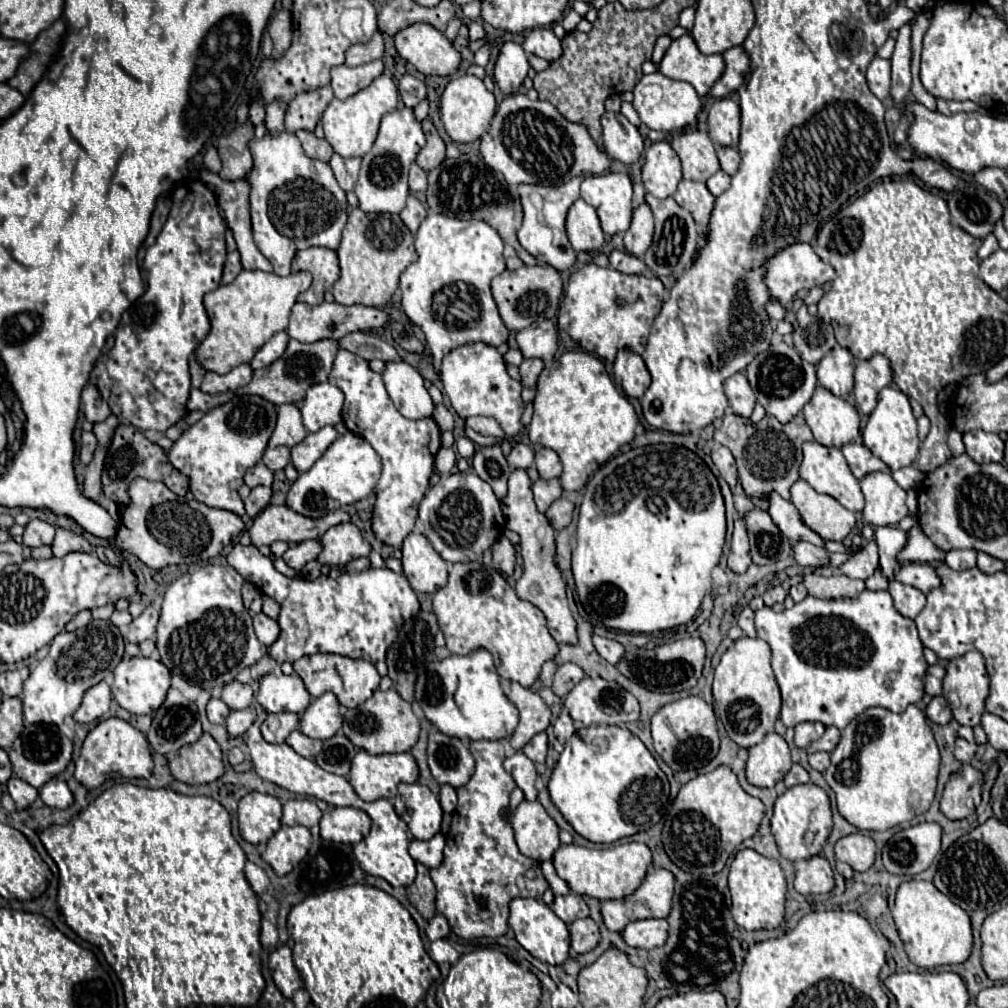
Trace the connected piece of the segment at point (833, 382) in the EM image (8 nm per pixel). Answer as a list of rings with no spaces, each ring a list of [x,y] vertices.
[[[836,346],[834,350],[830,350],[830,354],[816,364],[816,370],[818,370],[820,386],[828,388],[832,394],[846,398],[852,392],[854,356],[846,348]]]

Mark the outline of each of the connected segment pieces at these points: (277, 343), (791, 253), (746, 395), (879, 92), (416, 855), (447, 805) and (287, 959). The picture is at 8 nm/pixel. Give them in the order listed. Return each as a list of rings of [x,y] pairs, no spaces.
[[[276,332],[258,352],[258,358],[264,362],[264,366],[270,366],[274,360],[278,360],[288,344],[288,334],[286,332]]]
[[[796,242],[796,244],[790,244],[786,248],[782,248],[778,254],[770,256],[764,260],[764,284],[770,292],[770,298],[776,298],[782,306],[792,302],[794,294],[800,290],[800,288],[814,288],[814,286],[822,286],[826,282],[832,282],[836,278],[836,272],[832,270],[832,266],[824,264],[816,252],[812,250],[810,244],[806,242]]]
[[[736,372],[730,378],[726,378],[724,392],[736,414],[740,414],[744,418],[748,418],[752,414],[756,398],[754,398],[754,392],[750,390],[750,384],[748,384],[744,372]]]
[[[874,56],[874,60],[868,66],[866,80],[868,80],[870,90],[880,100],[888,98],[890,96],[890,62],[884,60],[884,58],[880,58],[880,56]]]
[[[436,834],[430,840],[412,840],[410,842],[410,856],[424,864],[426,868],[436,868],[442,862],[442,850],[444,850],[444,836]]]
[[[444,784],[442,788],[440,788],[440,806],[442,806],[442,810],[444,812],[452,812],[454,810],[454,806],[456,806],[456,790],[452,788],[452,786],[448,786],[448,784]]]
[[[282,944],[280,948],[276,948],[270,954],[268,966],[270,966],[272,978],[274,978],[278,990],[282,992],[284,998],[292,998],[292,994],[298,988],[302,988],[302,978],[300,978],[300,972],[296,970],[296,966],[292,962],[292,950],[288,944]]]

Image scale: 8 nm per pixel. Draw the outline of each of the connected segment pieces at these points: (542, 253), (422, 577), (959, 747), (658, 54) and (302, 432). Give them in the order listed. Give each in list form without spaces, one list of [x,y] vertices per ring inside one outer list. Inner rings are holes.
[[[574,176],[570,182],[562,186],[532,186],[532,184],[520,184],[518,194],[524,208],[524,222],[518,230],[518,240],[522,248],[526,248],[532,256],[544,260],[558,272],[564,272],[574,266],[576,252],[568,242],[564,220],[568,214],[568,208],[580,198],[580,180],[582,176]]]
[[[410,532],[402,544],[402,570],[416,592],[434,594],[446,586],[448,564],[424,534]]]
[[[958,738],[956,740],[956,750],[954,750],[954,756],[960,760],[960,762],[970,762],[976,754],[976,748],[978,744],[976,742],[966,742],[964,738]]]
[[[660,36],[658,42],[656,42],[656,46],[654,46],[654,54],[652,54],[652,62],[654,62],[656,66],[658,66],[660,60],[664,58],[668,46],[670,46],[670,38],[668,38],[668,36]]]
[[[282,404],[278,408],[278,424],[268,442],[268,448],[276,448],[276,446],[292,448],[298,442],[302,442],[306,438],[306,434],[308,434],[308,430],[302,424],[300,410],[294,404]]]

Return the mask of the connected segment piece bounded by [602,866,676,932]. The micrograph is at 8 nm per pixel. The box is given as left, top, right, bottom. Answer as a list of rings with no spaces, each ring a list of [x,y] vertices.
[[[650,868],[642,886],[622,900],[604,900],[604,924],[612,932],[622,932],[628,922],[644,918],[668,918],[672,908],[676,878],[664,868]]]

